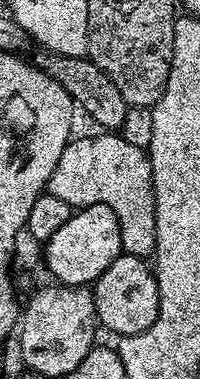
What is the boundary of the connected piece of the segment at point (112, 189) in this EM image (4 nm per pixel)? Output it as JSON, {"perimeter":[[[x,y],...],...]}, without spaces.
{"perimeter":[[[98,134],[71,139],[52,170],[49,195],[70,204],[71,209],[87,208],[93,204],[112,206],[112,214],[120,222],[122,250],[127,256],[149,257],[156,238],[154,213],[154,183],[147,149],[132,146],[121,134]]]}

